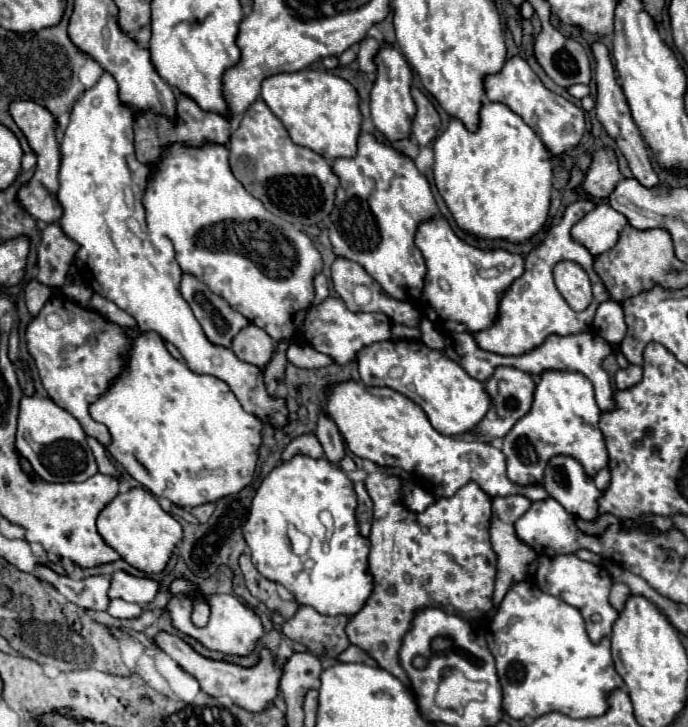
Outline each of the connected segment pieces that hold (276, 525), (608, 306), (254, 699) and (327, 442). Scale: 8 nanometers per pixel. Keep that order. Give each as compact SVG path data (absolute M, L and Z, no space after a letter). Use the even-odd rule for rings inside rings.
M292 457L270 471L252 499L250 517L244 523L244 539L250 547L252 563L266 579L292 591L300 605L310 605L322 615L356 615L372 593L372 577L366 571L370 541L358 531L356 507L354 483L340 467L330 465L324 457ZM320 511L330 511L336 525L328 551L322 551L326 529L318 519ZM288 525L310 537L306 555L292 551L286 533Z
M616 301L600 303L594 317L594 331L600 333L600 337L604 337L610 345L618 345L626 333L622 305Z
M160 631L154 637L154 643L166 655L170 655L182 669L186 669L200 683L200 689L204 693L214 695L214 697L230 697L236 705L240 705L246 711L264 711L274 703L274 699L278 695L282 667L276 665L276 655L266 647L260 651L260 661L256 665L242 667L242 665L234 665L234 663L226 663L226 661L206 659L198 651L194 651L186 641L182 641L178 635L172 635L166 631Z
M320 411L318 415L318 425L316 425L316 439L320 441L326 459L330 461L340 461L346 453L344 453L344 443L342 443L342 435L336 427L336 423L324 413Z

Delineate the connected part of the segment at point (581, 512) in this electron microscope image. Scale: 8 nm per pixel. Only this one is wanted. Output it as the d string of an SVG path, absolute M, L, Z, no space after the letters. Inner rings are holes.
M558 455L550 459L544 471L544 489L574 517L594 521L600 515L598 497L602 491L596 489L594 481L572 457Z

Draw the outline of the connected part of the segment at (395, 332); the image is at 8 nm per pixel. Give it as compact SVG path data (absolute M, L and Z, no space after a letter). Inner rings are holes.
M392 325L392 337L394 339L418 339L420 337L420 331L418 327L404 327L404 325Z

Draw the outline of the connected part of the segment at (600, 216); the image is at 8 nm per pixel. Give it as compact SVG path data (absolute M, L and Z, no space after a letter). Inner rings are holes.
M598 203L592 213L574 225L572 237L580 241L592 255L600 255L616 245L620 229L624 229L626 223L628 219L622 213L616 213L616 209L606 203Z

